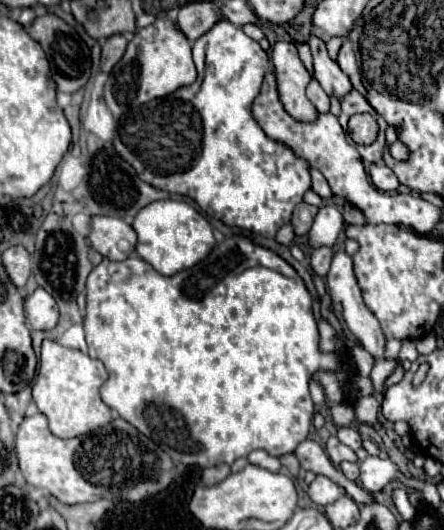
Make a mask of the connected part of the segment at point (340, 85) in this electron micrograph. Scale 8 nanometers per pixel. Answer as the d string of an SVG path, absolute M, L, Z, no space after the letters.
M312 35L308 39L308 45L310 45L312 57L314 57L314 79L318 79L318 83L322 85L322 89L328 95L342 99L352 89L348 75L340 69L340 65L334 59L330 59L330 55L326 51L326 43L322 39Z

